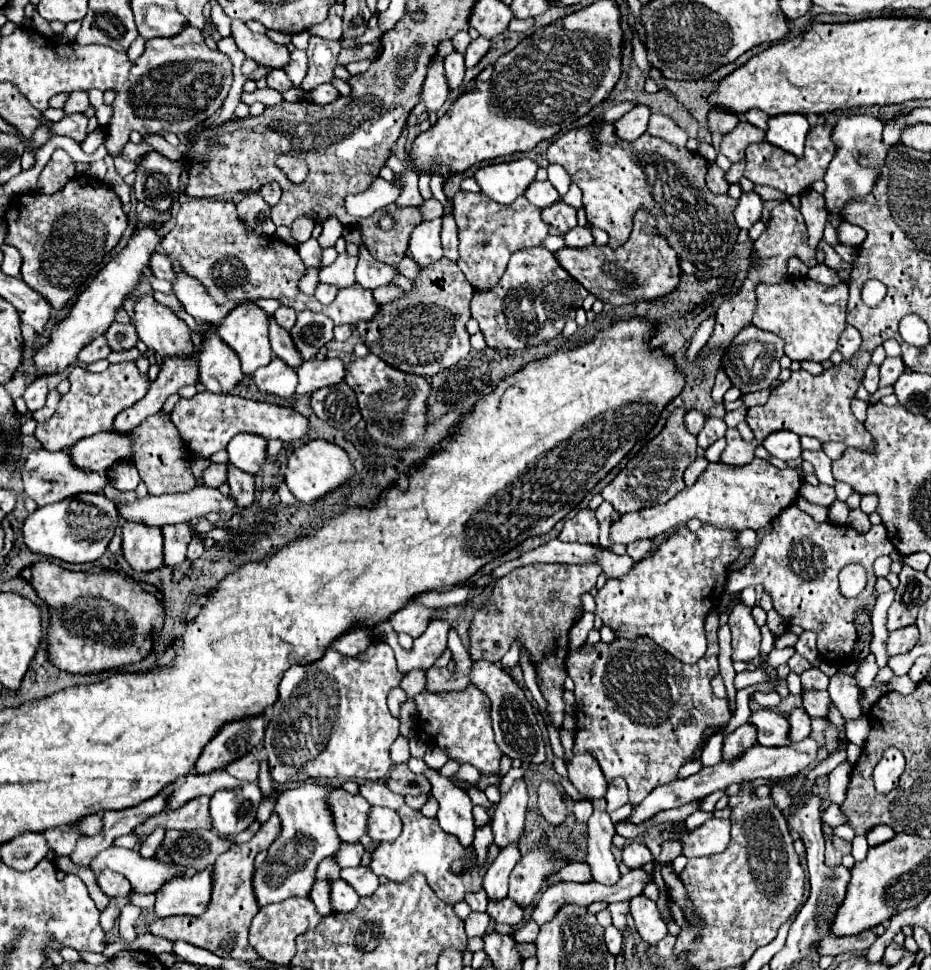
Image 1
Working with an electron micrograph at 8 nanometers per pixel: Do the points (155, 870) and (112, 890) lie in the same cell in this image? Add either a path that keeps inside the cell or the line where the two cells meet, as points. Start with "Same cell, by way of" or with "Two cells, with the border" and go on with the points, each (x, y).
Two cells, with the border (95, 874), (98, 874), (101, 870), (108, 868), (111, 869), (113, 872), (125, 875), (128, 878), (129, 884), (132, 886), (133, 892)

